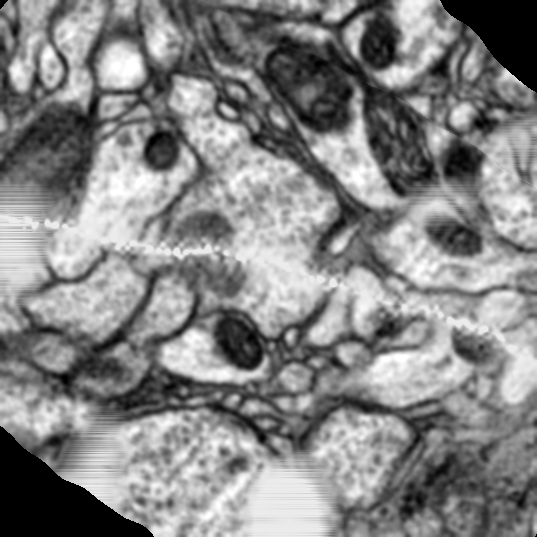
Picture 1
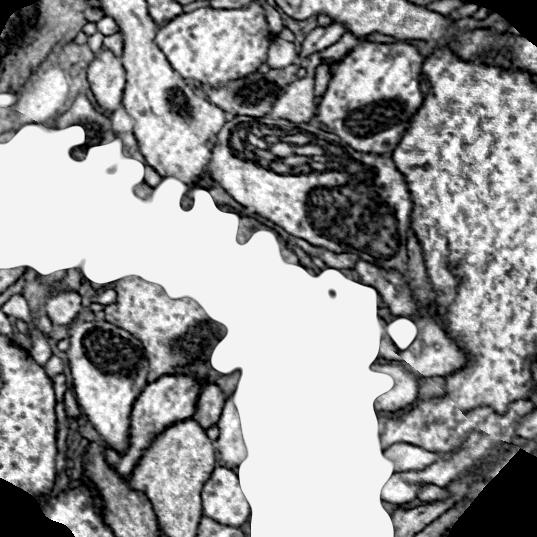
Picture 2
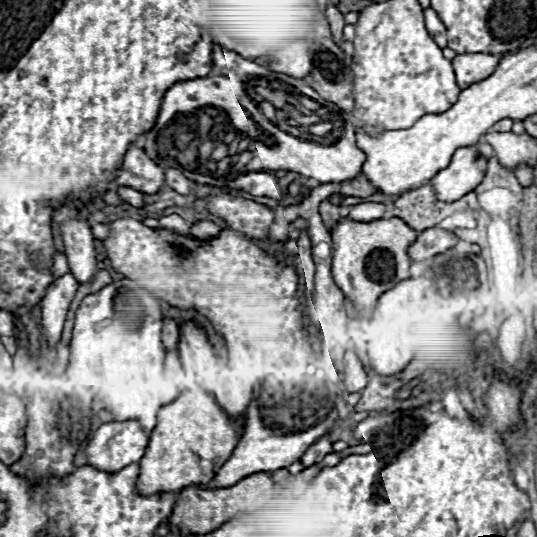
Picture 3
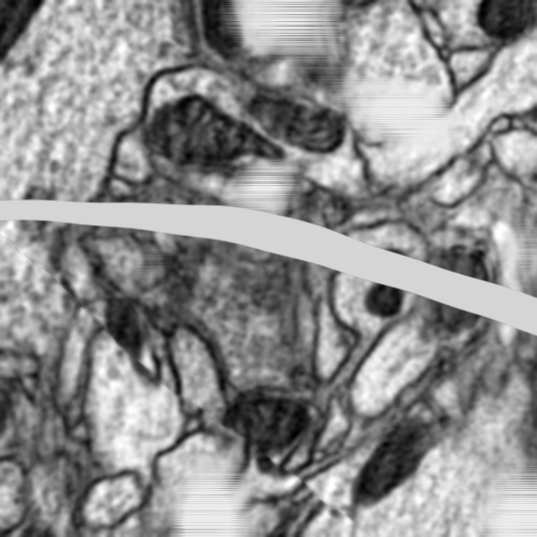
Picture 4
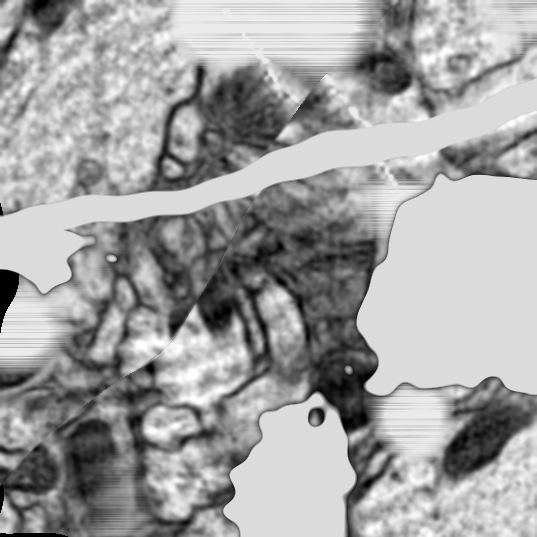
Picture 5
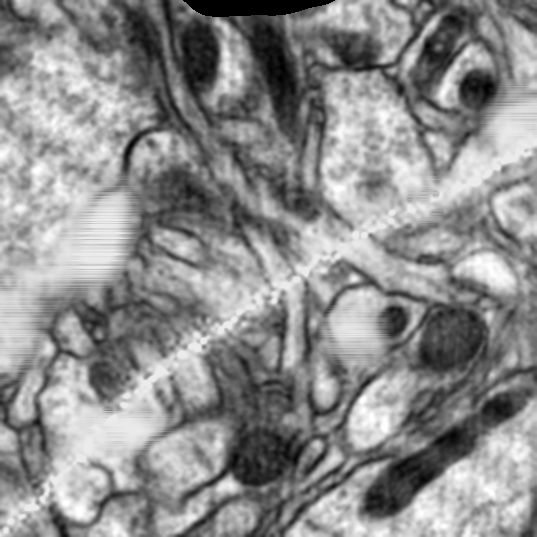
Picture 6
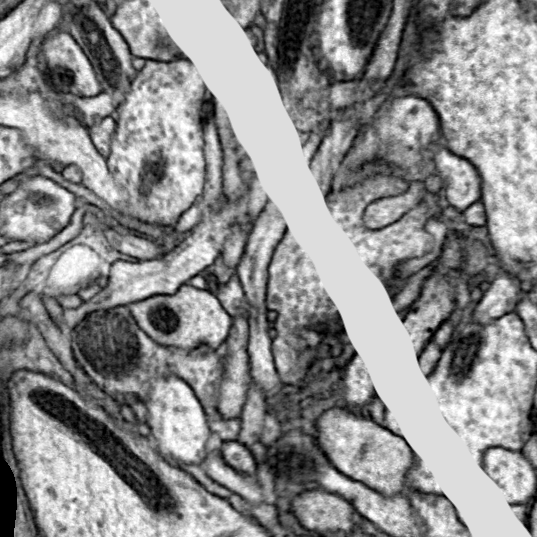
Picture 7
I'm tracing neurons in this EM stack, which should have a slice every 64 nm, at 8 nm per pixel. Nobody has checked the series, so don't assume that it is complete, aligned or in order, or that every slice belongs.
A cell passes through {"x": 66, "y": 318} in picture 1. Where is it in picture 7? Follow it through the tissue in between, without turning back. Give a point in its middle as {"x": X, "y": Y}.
{"x": 360, "y": 448}

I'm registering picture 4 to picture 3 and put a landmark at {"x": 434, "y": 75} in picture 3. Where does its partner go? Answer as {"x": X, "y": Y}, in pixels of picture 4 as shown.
{"x": 431, "y": 74}

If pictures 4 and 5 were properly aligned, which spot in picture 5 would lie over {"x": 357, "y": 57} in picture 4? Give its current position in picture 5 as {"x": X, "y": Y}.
{"x": 429, "y": 0}

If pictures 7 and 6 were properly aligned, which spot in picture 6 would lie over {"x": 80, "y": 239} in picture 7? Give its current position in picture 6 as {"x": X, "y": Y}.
{"x": 487, "y": 244}

